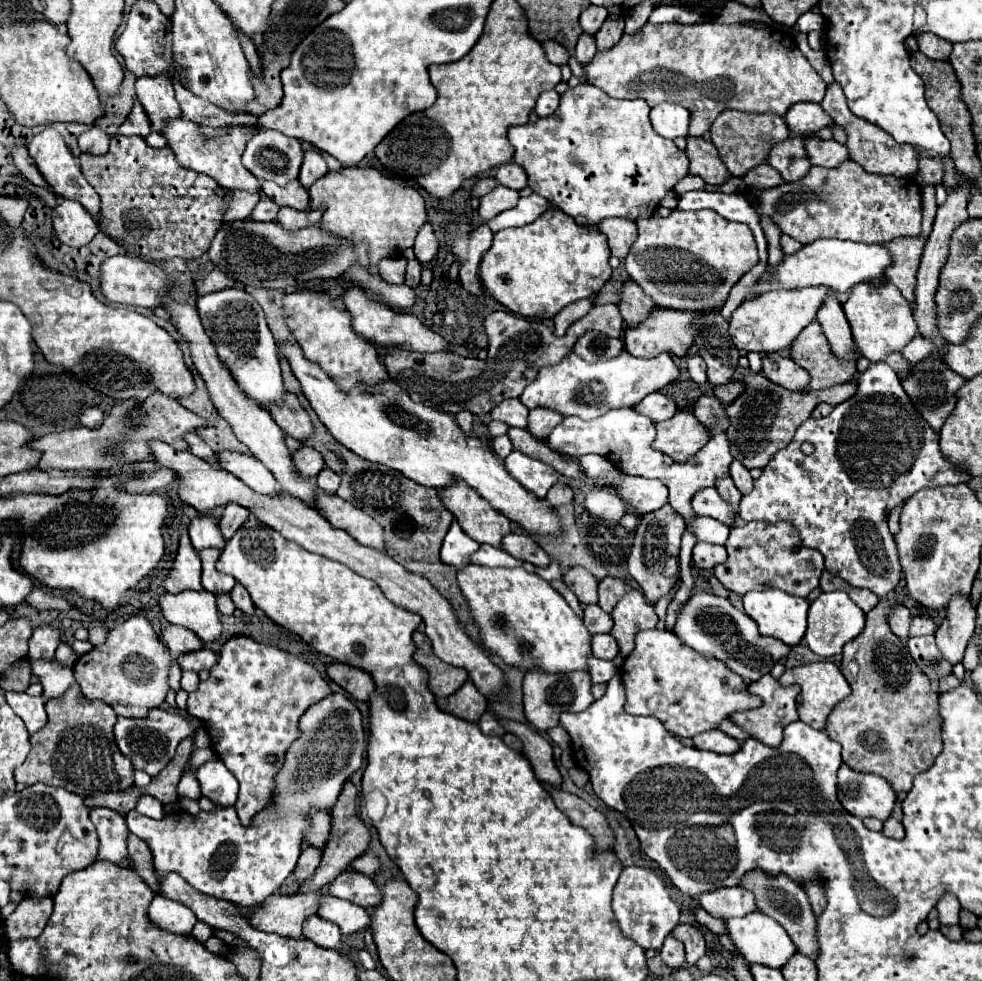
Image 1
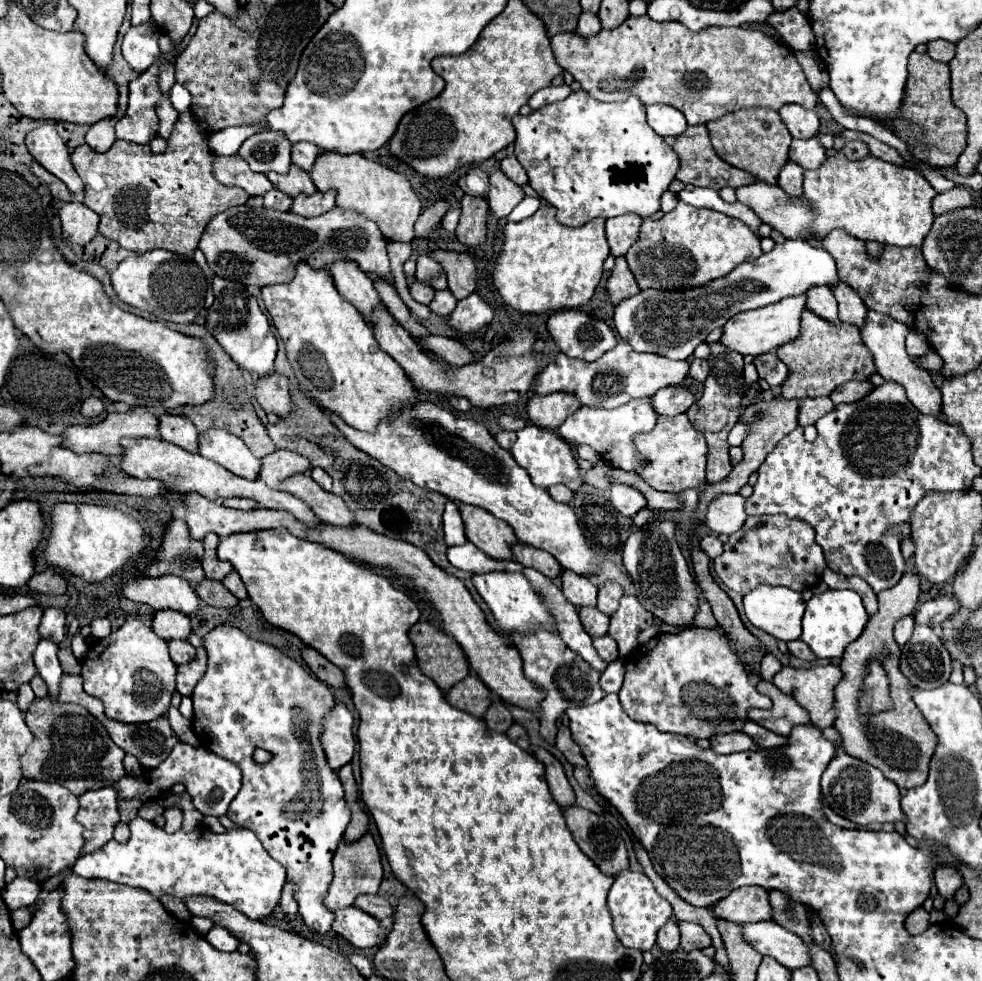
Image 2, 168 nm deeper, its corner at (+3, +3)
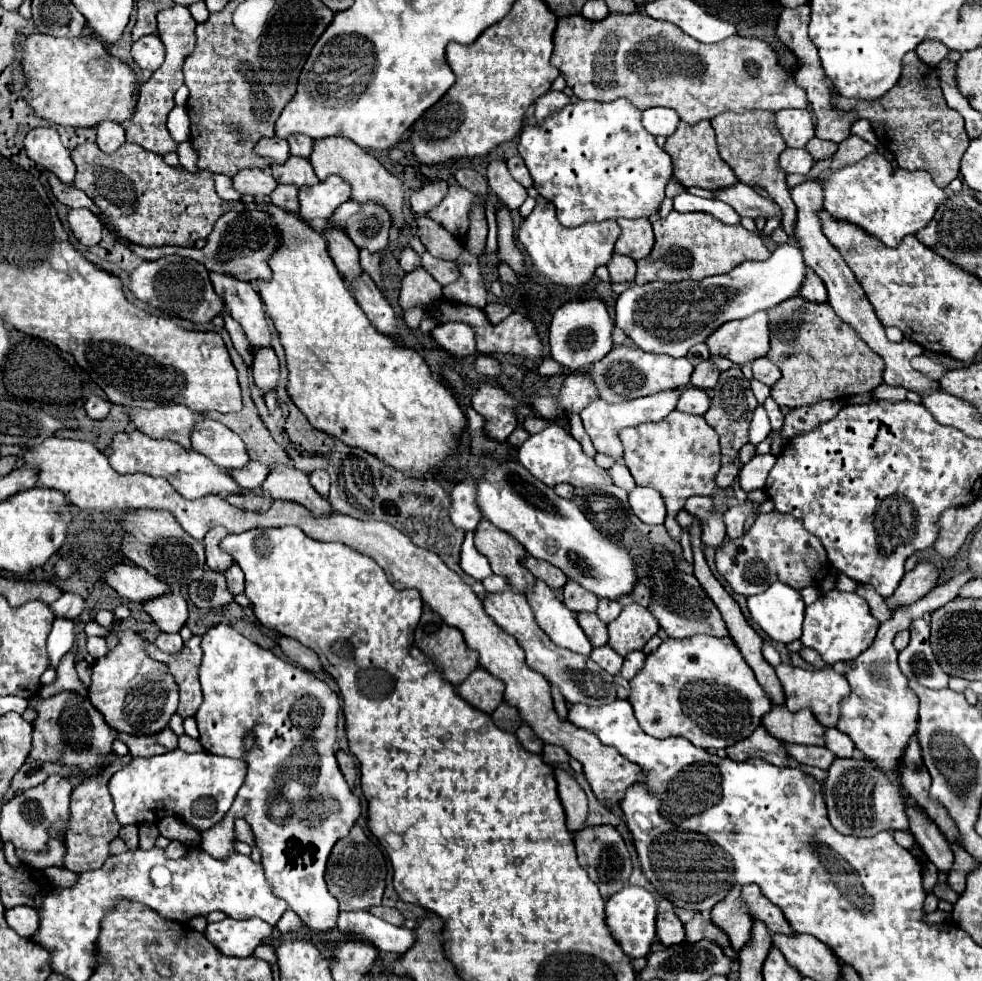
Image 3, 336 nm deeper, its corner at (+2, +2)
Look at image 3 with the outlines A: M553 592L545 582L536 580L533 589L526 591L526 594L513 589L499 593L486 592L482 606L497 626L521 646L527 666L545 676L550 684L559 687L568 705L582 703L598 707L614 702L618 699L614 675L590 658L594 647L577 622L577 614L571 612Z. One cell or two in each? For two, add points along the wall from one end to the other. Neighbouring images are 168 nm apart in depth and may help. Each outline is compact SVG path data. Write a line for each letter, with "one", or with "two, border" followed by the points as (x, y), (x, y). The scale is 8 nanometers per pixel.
A: two, border (526, 594), (525, 597), (537, 625), (555, 643), (572, 651), (589, 655)

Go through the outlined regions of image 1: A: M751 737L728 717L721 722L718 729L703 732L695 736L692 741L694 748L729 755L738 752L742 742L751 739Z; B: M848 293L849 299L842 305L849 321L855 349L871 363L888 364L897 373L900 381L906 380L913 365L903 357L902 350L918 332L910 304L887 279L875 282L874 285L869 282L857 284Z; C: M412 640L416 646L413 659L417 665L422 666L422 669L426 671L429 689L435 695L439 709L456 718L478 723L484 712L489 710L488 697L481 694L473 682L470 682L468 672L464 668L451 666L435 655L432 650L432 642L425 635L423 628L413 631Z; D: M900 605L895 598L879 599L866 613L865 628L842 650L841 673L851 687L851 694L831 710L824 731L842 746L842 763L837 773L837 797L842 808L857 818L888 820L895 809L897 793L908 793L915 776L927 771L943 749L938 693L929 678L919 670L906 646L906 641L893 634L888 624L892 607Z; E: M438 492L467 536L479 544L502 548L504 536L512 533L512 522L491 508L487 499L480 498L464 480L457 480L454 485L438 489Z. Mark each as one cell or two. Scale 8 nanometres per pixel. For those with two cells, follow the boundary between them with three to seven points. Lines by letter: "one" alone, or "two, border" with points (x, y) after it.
A: two, border (718, 730), (724, 731), (741, 742)
B: one
C: two, border (467, 678), (453, 693), (436, 697)
D: two, border (842, 763), (847, 763), (857, 771), (876, 773), (896, 793)
E: one

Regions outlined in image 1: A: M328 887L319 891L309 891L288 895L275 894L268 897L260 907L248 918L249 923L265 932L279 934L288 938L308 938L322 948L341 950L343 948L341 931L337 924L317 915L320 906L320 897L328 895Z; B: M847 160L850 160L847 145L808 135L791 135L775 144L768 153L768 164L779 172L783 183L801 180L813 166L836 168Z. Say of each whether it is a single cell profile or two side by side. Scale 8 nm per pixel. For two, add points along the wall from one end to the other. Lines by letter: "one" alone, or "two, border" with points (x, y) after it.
A: two, border (315, 913), (312, 913), (301, 924), (301, 933), (304, 937)
B: two, border (804, 137), (804, 150), (808, 162), (812, 166)

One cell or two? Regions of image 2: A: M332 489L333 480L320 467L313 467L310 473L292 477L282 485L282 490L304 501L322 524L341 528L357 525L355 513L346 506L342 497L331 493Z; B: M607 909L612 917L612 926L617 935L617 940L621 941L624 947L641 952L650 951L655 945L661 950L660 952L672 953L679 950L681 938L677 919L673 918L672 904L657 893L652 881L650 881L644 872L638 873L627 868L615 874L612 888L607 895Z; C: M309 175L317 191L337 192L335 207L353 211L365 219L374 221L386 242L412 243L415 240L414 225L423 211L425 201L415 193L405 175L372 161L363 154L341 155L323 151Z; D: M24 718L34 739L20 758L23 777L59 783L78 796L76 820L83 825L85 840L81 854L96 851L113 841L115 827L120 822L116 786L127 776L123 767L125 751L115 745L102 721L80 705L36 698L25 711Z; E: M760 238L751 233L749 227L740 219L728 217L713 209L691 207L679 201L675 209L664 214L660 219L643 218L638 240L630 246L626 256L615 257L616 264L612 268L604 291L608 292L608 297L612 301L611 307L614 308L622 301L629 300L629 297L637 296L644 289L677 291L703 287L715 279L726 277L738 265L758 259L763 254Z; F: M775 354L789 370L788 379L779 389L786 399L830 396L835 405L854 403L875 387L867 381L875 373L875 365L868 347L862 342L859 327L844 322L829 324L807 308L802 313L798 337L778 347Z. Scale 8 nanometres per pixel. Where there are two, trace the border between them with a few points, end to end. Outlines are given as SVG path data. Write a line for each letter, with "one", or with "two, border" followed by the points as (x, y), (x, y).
A: two, border (310, 473), (324, 489), (330, 492)
B: two, border (672, 918), (656, 933), (656, 944)
C: one
D: two, border (115, 787), (103, 786), (94, 790), (87, 790), (78, 797)
E: two, border (625, 256), (627, 267), (640, 290)
F: two, border (866, 380), (853, 379), (843, 382), (836, 386), (829, 395)

